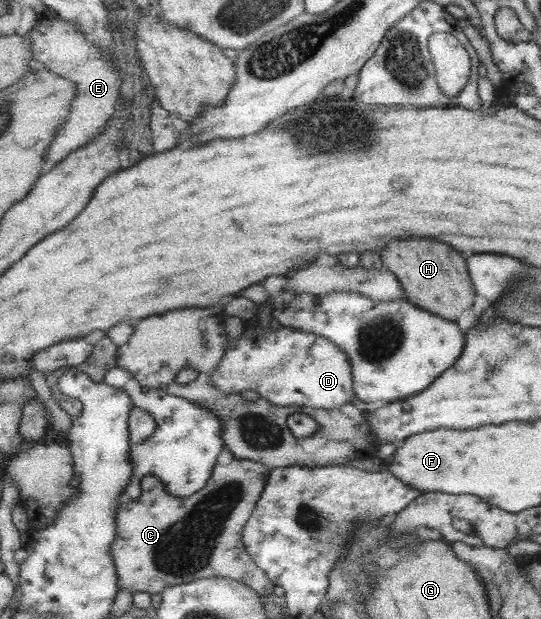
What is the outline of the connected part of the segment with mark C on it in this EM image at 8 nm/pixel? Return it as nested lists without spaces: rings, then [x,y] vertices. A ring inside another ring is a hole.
[[[236,459],[230,465],[216,464],[207,486],[190,497],[172,495],[163,480],[158,477],[144,478],[143,494],[139,501],[123,501],[117,511],[119,534],[116,536],[111,554],[118,571],[119,589],[127,589],[132,595],[139,591],[161,594],[167,587],[181,583],[192,583],[202,578],[223,577],[248,584],[259,593],[260,597],[272,595],[276,584],[267,576],[267,571],[252,559],[251,552],[243,542],[244,528],[253,516],[271,473],[271,468],[250,459]],[[220,537],[224,537],[228,545],[220,545],[222,543]]]

